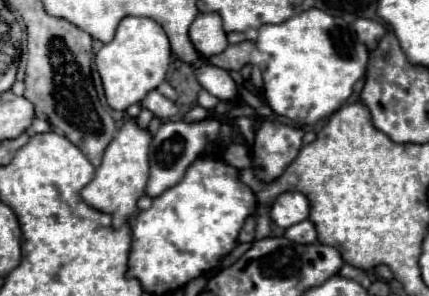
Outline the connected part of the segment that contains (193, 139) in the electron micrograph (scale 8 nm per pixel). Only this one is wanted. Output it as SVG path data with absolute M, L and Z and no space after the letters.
M204 119L200 123L184 123L184 121L168 121L164 123L152 139L150 145L150 179L146 183L146 195L156 197L164 193L168 187L176 185L188 165L204 151L204 147L214 141L220 133L220 123L216 119Z

